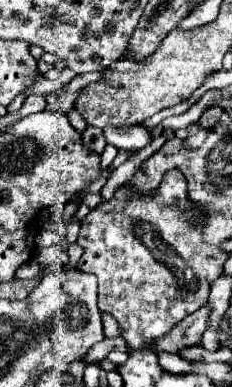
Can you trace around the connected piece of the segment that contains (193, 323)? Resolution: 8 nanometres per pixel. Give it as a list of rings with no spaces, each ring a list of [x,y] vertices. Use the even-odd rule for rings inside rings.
[[[200,307],[198,311],[194,311],[194,315],[188,315],[186,319],[182,319],[178,325],[174,325],[174,331],[170,331],[160,339],[154,339],[152,351],[178,353],[184,347],[196,345],[202,333],[206,331],[208,313],[210,313],[210,307]]]

